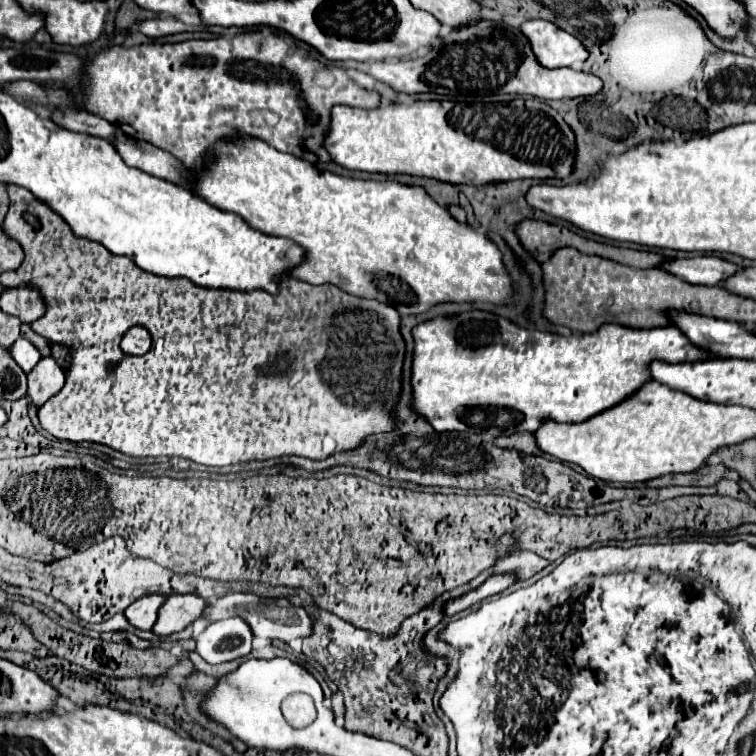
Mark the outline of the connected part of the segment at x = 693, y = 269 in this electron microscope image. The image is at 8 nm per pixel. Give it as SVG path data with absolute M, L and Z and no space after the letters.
M698 255L688 259L666 259L662 269L672 275L698 285L720 285L726 277L734 275L738 265L714 255Z

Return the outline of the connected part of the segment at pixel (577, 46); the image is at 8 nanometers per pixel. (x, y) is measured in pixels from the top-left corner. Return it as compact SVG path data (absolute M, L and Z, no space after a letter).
M534 19L526 21L522 31L530 39L530 45L544 67L578 67L588 59L588 49L554 23Z

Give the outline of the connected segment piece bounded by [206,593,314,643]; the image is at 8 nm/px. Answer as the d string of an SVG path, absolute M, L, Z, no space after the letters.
M228 593L214 607L210 607L206 611L212 615L214 621L226 619L228 615L240 615L240 617L244 617L248 621L248 625L252 627L252 633L256 637L280 639L280 641L290 643L292 639L304 639L310 633L314 633L314 621L306 613L306 609L292 605L286 597L272 599L272 597L258 597L254 593Z

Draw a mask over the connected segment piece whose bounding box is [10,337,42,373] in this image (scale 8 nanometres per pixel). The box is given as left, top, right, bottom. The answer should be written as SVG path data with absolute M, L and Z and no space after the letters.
M24 337L16 339L16 343L10 347L10 353L16 359L16 363L24 369L24 373L32 371L36 367L36 363L42 359L40 351L28 339L24 339Z

